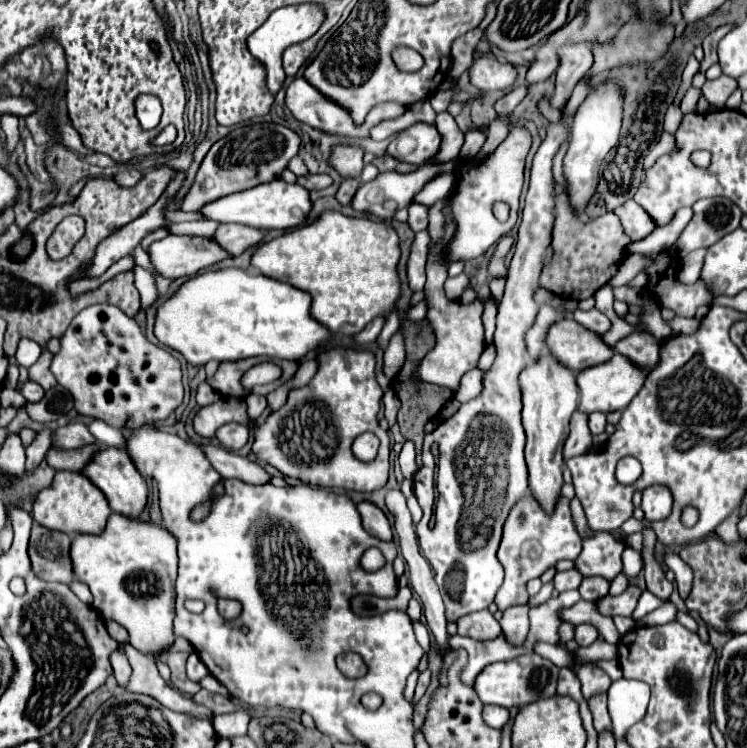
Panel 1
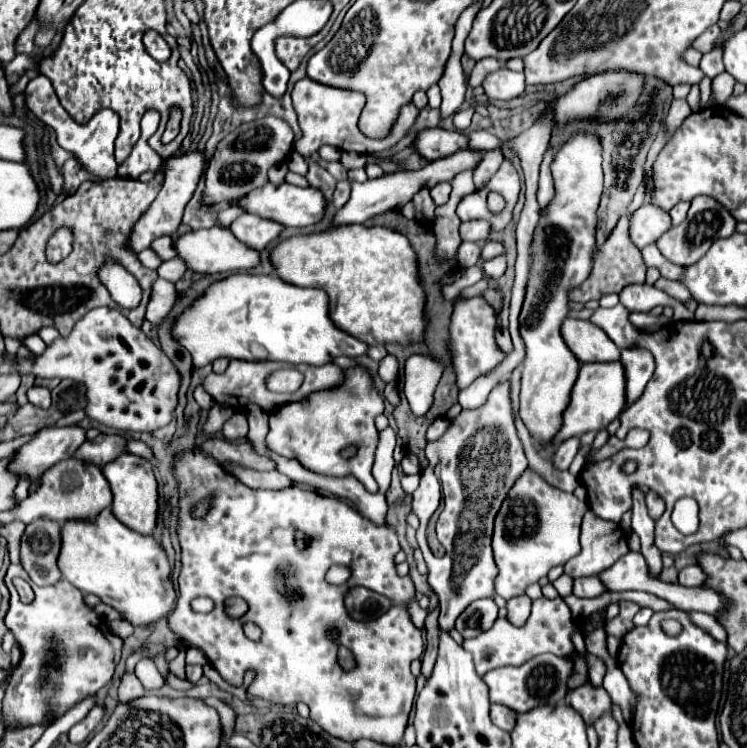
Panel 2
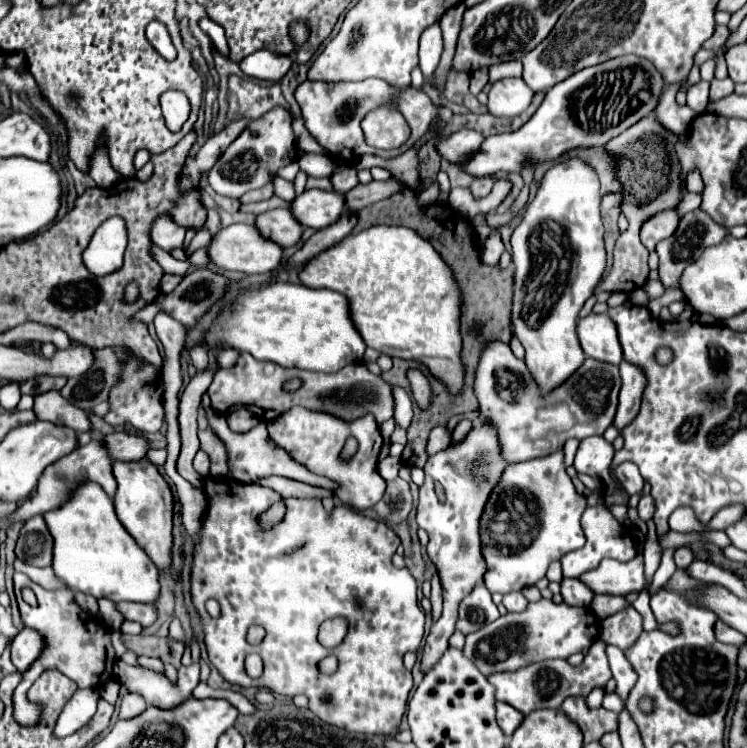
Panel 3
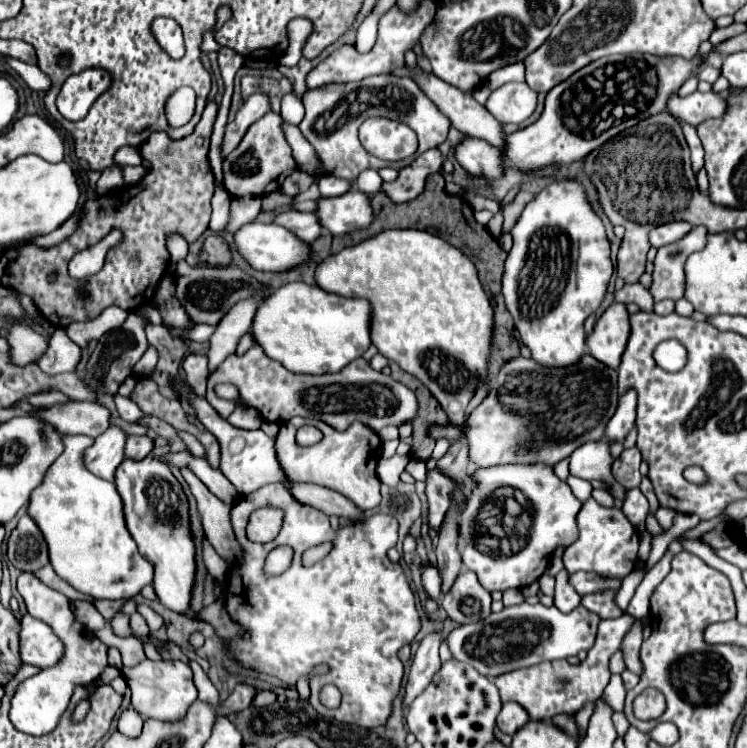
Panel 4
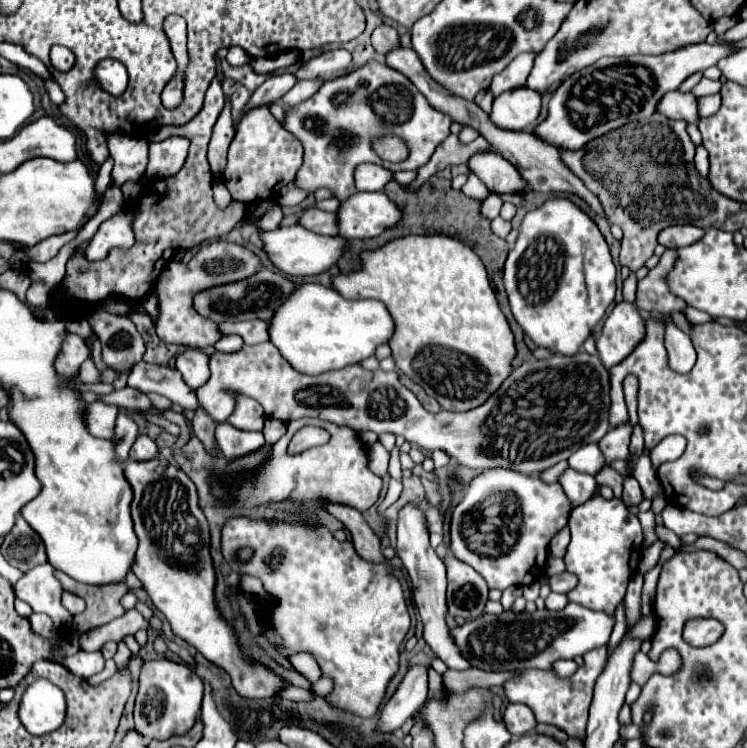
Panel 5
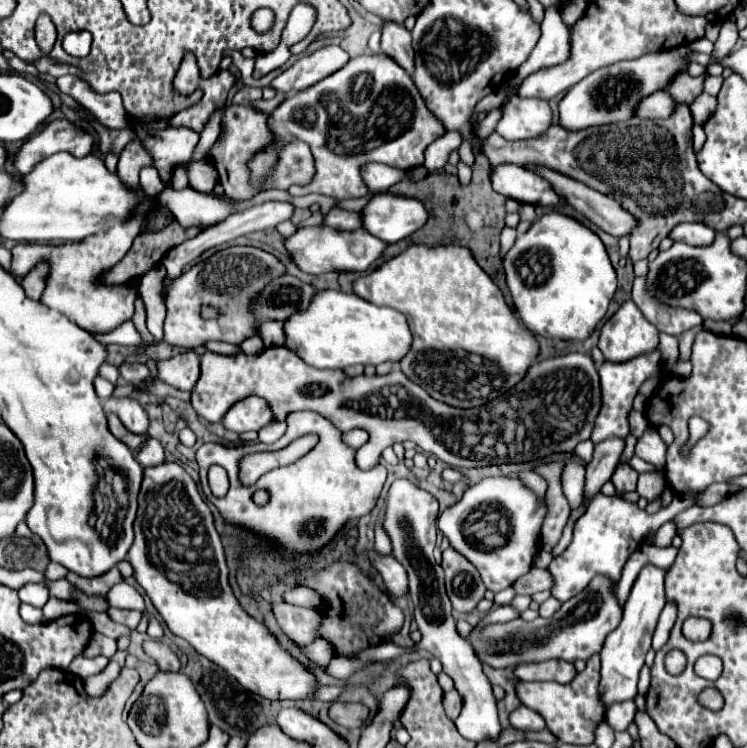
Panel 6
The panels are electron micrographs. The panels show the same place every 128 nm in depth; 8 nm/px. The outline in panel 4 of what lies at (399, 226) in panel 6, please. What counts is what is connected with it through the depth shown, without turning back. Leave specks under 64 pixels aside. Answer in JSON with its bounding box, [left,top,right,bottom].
[316,190,374,236]

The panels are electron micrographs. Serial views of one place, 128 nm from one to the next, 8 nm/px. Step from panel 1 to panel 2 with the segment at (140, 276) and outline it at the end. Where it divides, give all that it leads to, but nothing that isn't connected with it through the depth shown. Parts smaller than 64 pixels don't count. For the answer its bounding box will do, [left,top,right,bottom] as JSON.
[146,278,176,328]

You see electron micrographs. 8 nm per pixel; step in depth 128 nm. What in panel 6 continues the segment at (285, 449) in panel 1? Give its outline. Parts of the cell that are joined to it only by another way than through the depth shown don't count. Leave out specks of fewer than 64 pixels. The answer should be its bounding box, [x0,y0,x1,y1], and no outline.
[196,412,386,560]

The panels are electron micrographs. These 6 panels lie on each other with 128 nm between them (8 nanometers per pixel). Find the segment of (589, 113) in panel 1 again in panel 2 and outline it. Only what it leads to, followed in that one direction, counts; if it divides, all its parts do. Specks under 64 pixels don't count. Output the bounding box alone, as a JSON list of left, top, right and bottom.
[520,134,602,442]

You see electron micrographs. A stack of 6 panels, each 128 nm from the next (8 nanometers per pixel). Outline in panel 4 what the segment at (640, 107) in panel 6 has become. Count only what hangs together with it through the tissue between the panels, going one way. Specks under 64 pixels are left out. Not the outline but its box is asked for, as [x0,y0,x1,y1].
[668,92,726,126]

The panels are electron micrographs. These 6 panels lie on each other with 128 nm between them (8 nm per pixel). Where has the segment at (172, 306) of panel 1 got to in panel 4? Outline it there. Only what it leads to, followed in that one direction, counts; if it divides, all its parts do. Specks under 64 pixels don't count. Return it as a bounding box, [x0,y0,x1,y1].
[182,282,372,397]

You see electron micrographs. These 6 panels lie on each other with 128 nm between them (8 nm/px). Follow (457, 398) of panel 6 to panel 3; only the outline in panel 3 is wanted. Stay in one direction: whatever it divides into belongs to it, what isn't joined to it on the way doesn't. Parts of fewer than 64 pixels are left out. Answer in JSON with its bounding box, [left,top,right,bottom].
[300,226,474,444]

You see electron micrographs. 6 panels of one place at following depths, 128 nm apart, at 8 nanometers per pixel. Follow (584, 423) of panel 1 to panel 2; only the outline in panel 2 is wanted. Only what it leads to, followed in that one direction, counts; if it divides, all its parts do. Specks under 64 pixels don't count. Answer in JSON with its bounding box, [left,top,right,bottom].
[550,438,578,470]

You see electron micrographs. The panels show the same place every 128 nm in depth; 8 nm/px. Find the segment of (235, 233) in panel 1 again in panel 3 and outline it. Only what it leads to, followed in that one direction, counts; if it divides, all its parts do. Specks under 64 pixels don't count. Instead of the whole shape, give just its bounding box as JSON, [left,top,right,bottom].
[256,208,304,246]

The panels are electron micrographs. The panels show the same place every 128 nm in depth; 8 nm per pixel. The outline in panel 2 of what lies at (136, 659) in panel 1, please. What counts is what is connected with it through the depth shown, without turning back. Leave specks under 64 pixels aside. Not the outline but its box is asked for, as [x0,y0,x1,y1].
[136,658,162,690]

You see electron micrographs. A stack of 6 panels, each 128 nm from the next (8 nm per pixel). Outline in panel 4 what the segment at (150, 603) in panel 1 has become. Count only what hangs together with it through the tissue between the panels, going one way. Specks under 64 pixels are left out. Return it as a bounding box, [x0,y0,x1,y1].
[28,435,152,598]

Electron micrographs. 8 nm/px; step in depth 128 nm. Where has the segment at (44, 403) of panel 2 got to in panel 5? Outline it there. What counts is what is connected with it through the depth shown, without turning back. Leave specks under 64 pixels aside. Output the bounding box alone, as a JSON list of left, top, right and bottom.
[86,402,118,440]

